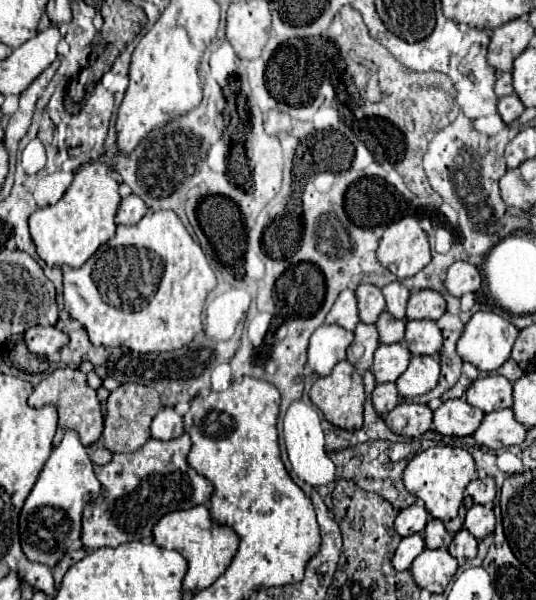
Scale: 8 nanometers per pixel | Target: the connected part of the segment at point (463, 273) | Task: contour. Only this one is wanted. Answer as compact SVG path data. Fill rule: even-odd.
M454 262L450 268L448 268L448 274L446 274L446 290L460 298L468 292L476 292L482 284L482 276L480 276L480 270L470 264L470 262Z

